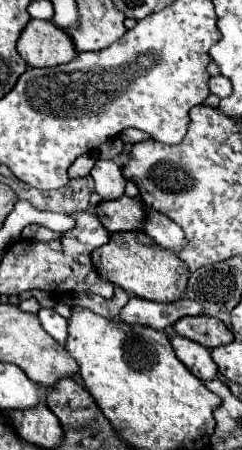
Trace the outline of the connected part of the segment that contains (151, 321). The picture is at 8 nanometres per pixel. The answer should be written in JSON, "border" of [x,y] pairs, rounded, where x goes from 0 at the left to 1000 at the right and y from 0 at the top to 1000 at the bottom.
{"border":[[[533,662],[517,684],[500,689],[500,711],[533,720],[591,720],[640,733],[682,733],[715,724],[740,707],[764,702],[831,702],[831,676],[798,667],[731,667],[723,676],[657,676],[583,662]]]}

